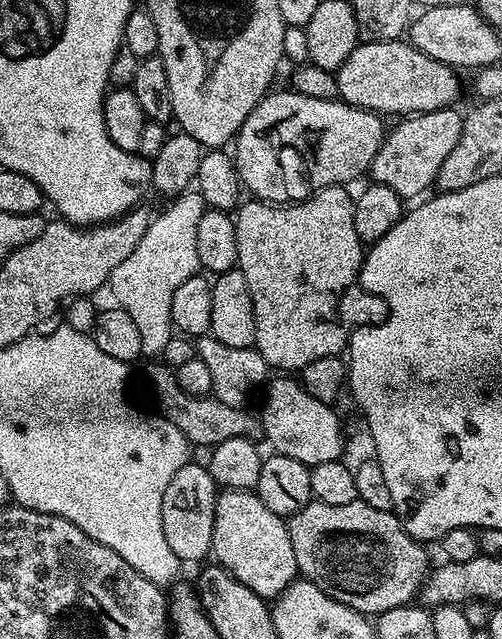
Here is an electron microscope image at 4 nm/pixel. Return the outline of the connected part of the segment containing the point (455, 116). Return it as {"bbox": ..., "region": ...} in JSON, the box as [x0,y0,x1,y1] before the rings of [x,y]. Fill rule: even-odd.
{"bbox":[368,107,465,198],"region":[[[456,107],[440,108],[439,110],[431,110],[430,112],[413,114],[408,118],[398,119],[394,123],[397,125],[394,128],[392,125],[386,131],[385,140],[371,162],[368,175],[371,177],[372,183],[391,186],[391,190],[395,190],[395,194],[399,194],[402,198],[409,198],[409,196],[424,197],[430,191],[428,188],[432,189],[436,185],[439,166],[443,166],[443,162],[447,162],[447,154],[451,154],[451,150],[455,150],[455,142],[459,142],[459,138],[463,134],[465,116],[462,113],[457,113],[457,111]]]}

